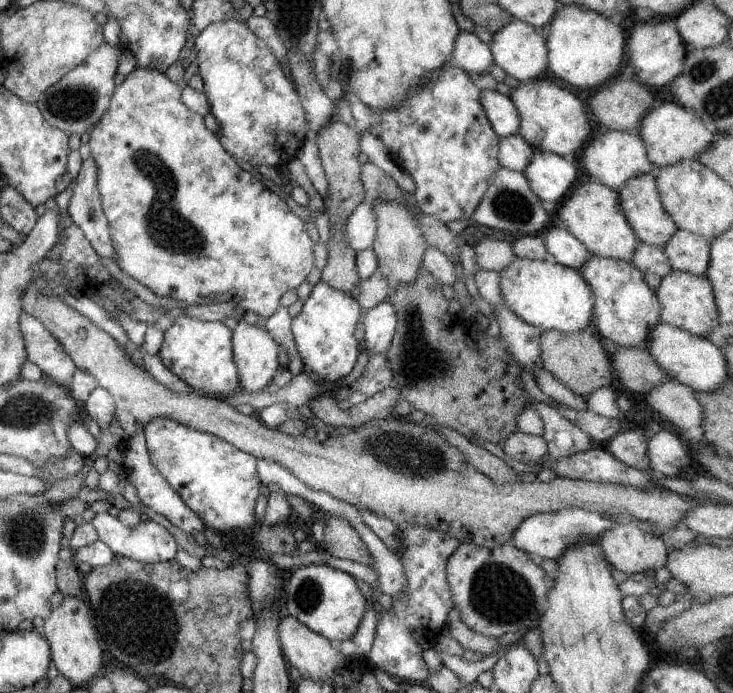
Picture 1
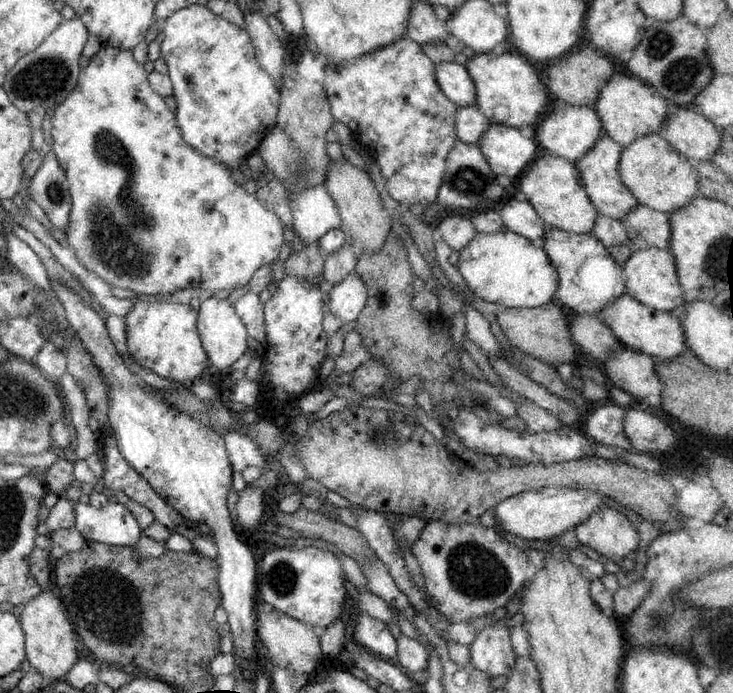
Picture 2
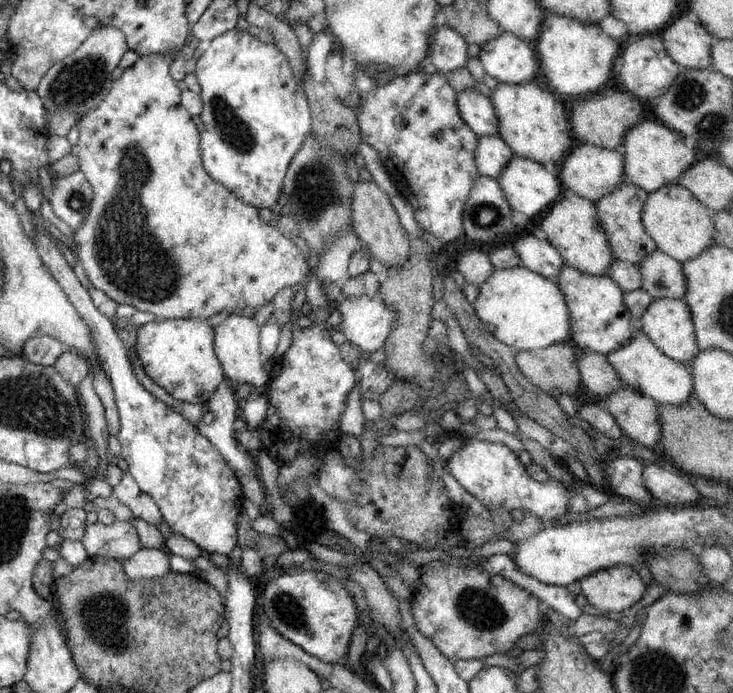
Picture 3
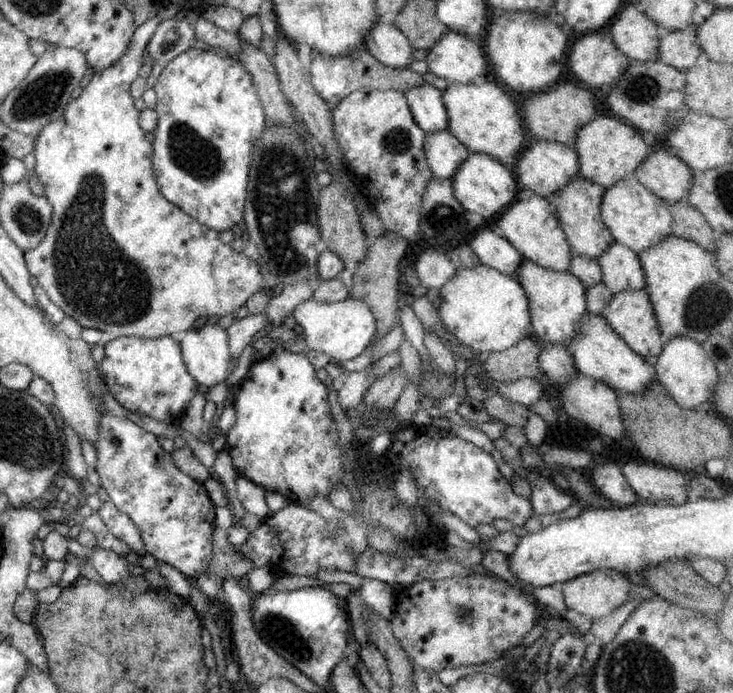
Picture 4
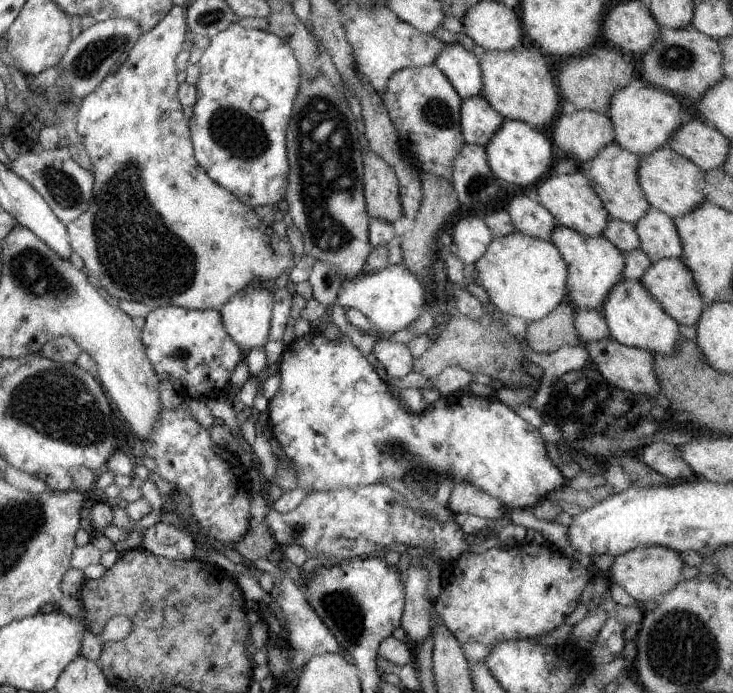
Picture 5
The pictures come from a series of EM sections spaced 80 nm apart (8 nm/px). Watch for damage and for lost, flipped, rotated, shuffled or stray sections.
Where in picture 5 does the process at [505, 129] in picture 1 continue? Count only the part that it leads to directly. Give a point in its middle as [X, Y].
[463, 69]

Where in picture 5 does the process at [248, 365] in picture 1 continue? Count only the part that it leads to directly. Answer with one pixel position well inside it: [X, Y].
[248, 316]

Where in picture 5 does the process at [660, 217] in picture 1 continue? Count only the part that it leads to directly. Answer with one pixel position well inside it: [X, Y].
[613, 173]

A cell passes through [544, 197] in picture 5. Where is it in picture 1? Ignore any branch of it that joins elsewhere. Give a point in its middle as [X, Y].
[594, 214]

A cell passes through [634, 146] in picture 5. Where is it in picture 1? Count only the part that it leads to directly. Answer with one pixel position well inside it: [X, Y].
[672, 134]

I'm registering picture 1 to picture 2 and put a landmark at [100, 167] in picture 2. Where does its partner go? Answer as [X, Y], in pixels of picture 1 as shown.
[133, 182]

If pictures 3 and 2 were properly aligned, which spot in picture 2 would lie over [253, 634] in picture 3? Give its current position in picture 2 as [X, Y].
[254, 608]

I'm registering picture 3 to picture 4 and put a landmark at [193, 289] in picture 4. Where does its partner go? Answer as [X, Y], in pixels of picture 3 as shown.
[227, 270]

